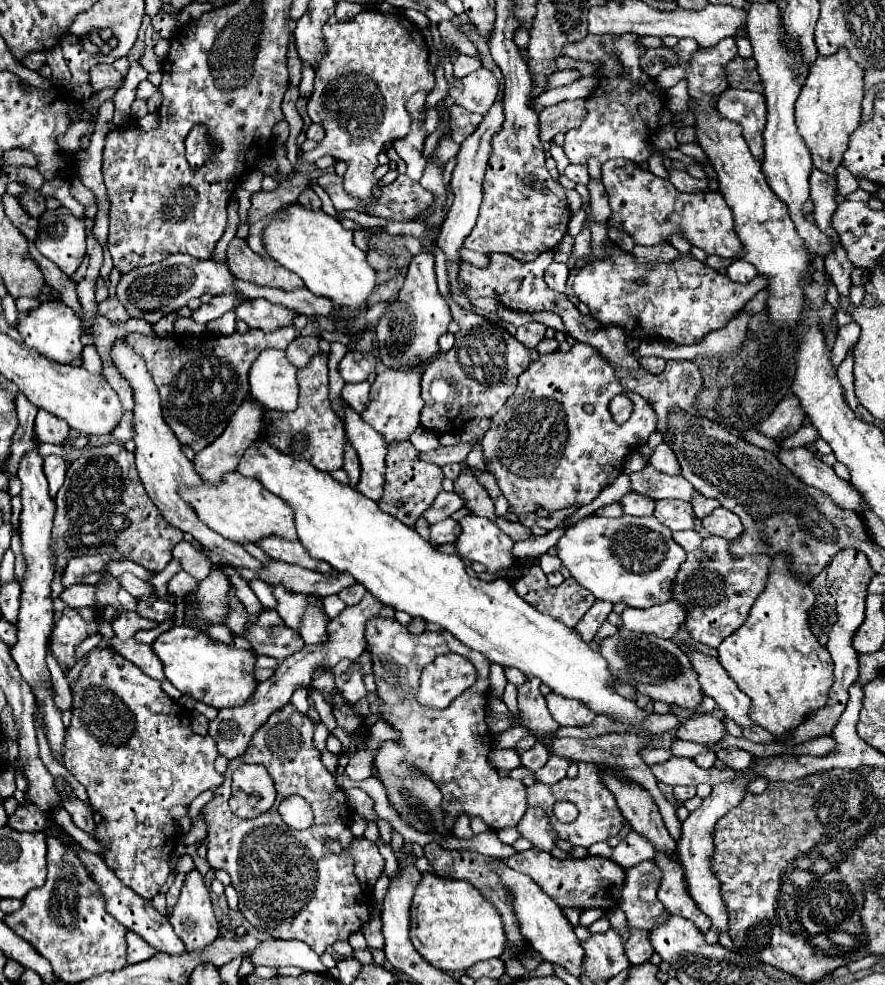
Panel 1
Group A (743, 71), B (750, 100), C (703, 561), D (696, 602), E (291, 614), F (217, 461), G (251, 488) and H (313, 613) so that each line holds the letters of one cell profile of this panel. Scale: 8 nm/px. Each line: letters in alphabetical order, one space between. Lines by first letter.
A
B
C D
E
F
G
H

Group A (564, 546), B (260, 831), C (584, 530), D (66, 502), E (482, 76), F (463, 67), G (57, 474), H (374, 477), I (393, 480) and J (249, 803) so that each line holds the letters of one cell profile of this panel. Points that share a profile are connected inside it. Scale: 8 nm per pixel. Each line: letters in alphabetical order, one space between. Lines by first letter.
A C
B
D
E
F
G
H
I
J

